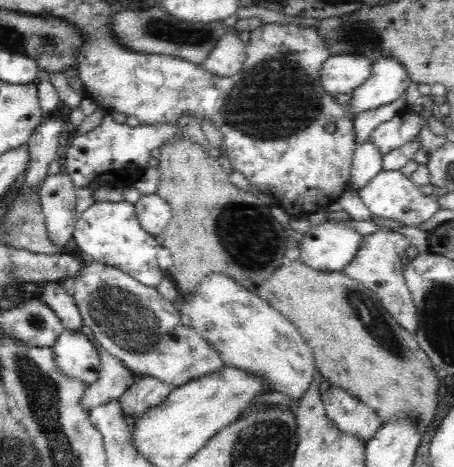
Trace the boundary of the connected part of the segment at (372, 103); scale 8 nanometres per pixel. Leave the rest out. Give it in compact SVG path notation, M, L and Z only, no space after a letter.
M381 58L373 64L370 76L355 88L346 111L356 116L406 98L411 80L395 58Z

